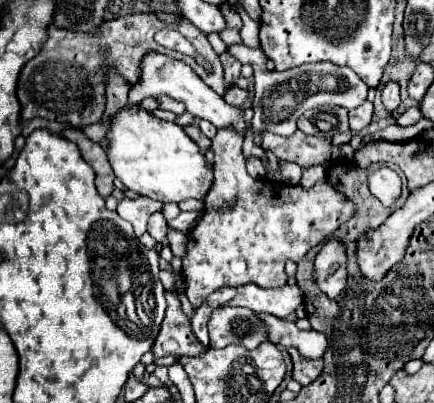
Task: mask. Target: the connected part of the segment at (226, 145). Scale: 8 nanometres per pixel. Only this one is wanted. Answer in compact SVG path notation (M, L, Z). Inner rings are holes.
M222 127L218 129L216 137L212 139L214 151L214 183L204 199L204 215L200 217L198 225L188 233L188 247L186 255L182 257L182 275L186 281L186 295L194 307L200 307L208 295L222 287L240 287L246 283L256 283L258 287L284 287L288 275L284 271L288 261L298 263L306 257L310 249L330 239L330 235L346 223L356 213L356 205L346 199L340 191L336 191L328 179L320 179L314 187L304 189L300 185L286 185L276 181L254 179L248 175L244 165L242 153L244 137L232 129ZM222 205L232 205L228 211Z

